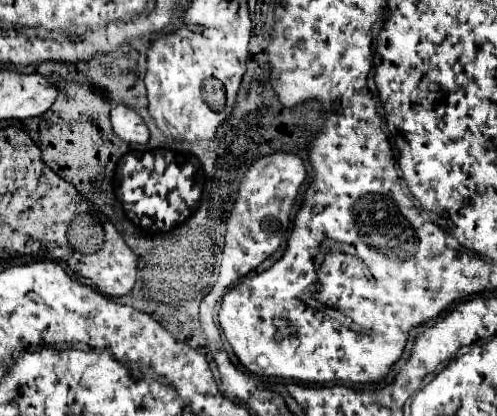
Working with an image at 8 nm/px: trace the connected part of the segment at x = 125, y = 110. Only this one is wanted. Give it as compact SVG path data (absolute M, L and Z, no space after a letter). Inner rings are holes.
M119 104L111 110L111 122L113 122L115 134L125 142L145 144L149 140L149 130L143 118L125 104Z

